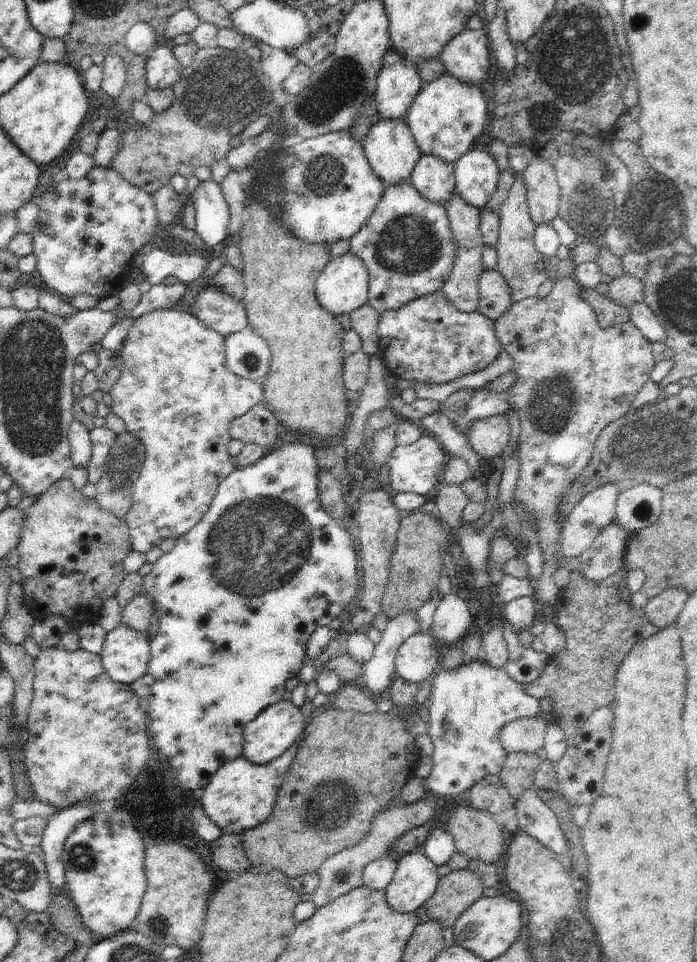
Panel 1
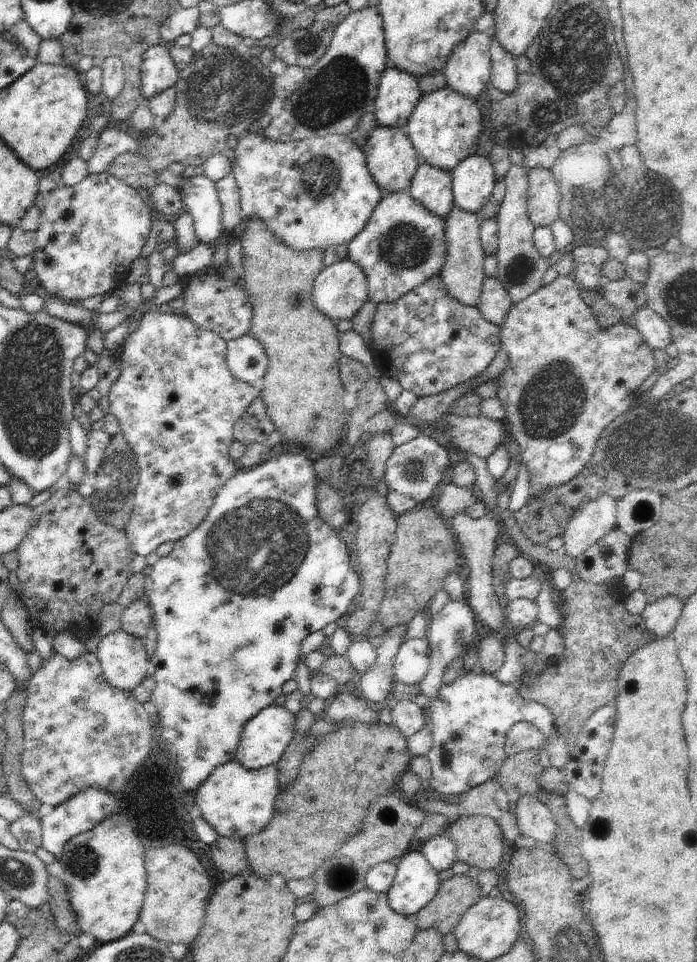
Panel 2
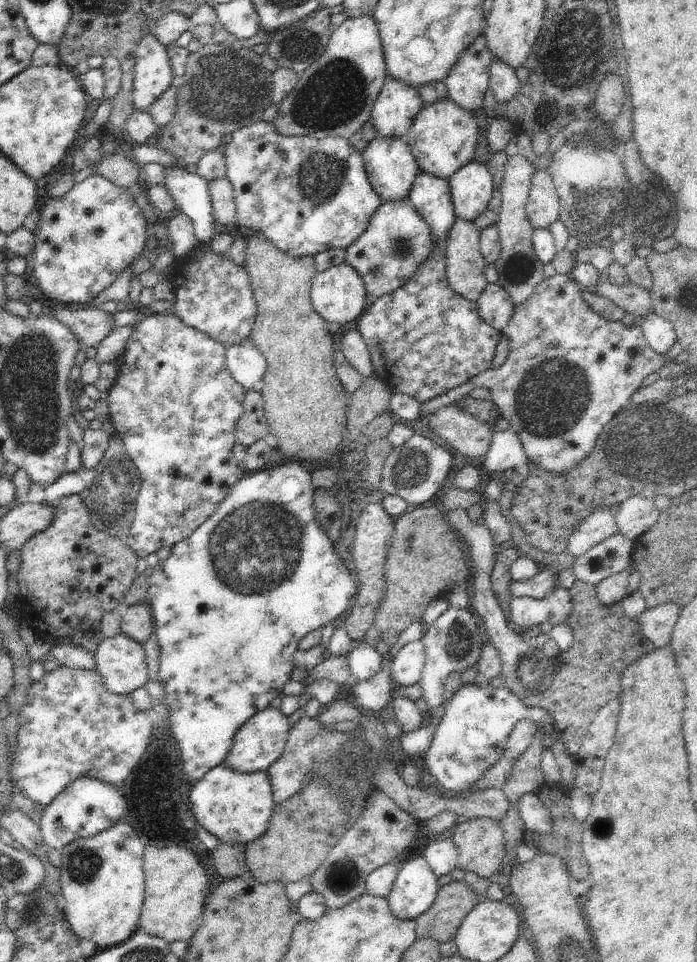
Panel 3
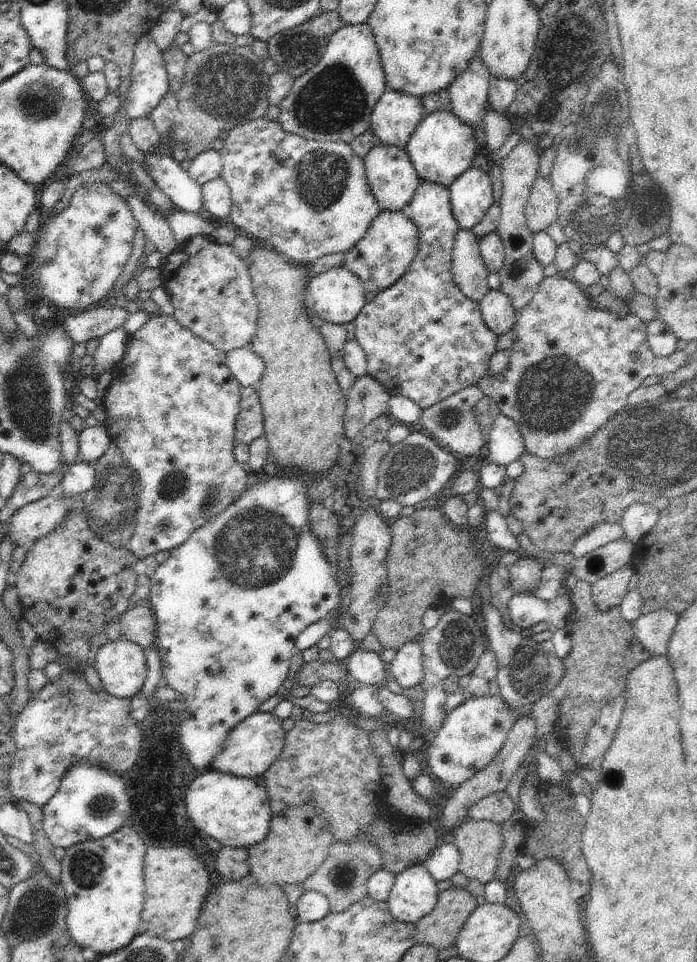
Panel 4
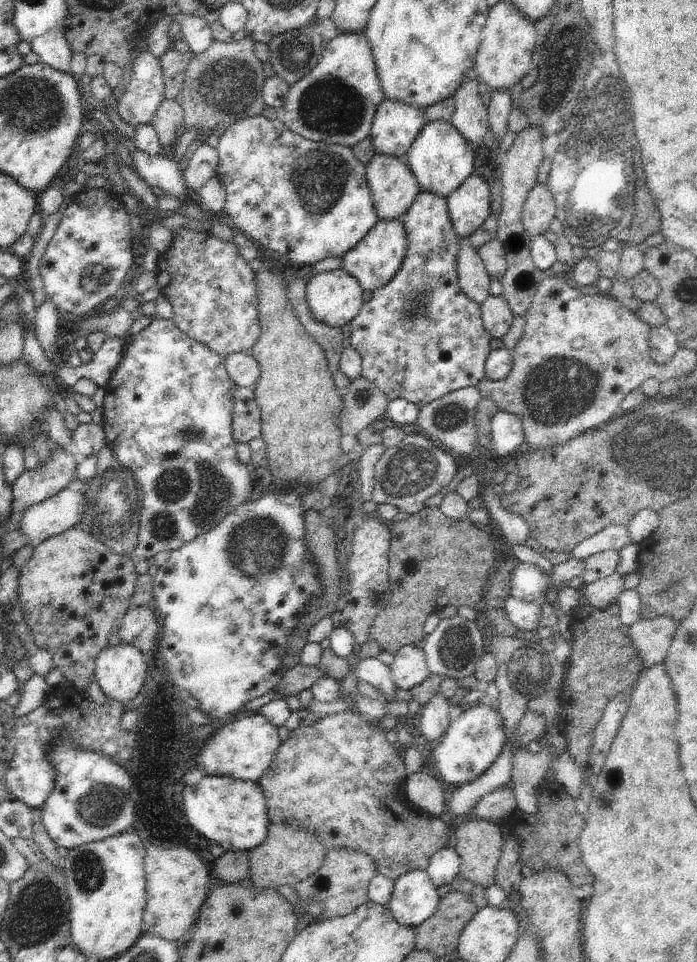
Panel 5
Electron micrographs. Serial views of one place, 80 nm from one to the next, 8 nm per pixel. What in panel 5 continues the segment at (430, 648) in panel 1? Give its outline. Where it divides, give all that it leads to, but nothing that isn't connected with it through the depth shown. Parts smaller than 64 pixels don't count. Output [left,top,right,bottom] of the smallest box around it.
[389,645,432,690]

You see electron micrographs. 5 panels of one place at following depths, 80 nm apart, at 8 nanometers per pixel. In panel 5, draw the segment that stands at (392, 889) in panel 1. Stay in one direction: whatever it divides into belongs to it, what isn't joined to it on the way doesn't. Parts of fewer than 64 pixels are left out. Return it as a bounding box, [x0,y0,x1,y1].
[387,871,441,926]

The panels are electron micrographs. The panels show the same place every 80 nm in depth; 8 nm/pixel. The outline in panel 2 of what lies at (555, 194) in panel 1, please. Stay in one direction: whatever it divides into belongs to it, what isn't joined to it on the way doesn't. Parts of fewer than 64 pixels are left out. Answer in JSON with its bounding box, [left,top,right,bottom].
[527,169,561,227]

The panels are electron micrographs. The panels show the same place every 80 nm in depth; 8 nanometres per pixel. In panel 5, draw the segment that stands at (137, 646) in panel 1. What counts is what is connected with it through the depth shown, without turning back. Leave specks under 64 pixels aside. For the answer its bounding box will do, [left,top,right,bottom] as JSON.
[95,645,149,704]

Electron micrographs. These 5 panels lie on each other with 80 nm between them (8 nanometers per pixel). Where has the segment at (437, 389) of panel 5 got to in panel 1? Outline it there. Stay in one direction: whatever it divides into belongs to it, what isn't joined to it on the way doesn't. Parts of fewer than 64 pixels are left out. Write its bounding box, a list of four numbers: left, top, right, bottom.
[377,155,503,385]

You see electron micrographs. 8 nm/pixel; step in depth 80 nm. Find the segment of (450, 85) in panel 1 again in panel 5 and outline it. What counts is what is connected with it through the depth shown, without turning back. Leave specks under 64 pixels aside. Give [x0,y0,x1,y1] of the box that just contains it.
[406,121,474,198]

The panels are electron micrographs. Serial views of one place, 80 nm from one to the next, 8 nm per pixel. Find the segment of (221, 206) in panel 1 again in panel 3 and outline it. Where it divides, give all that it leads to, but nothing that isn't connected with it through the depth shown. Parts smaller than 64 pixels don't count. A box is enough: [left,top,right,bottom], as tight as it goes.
[164,166,219,246]

